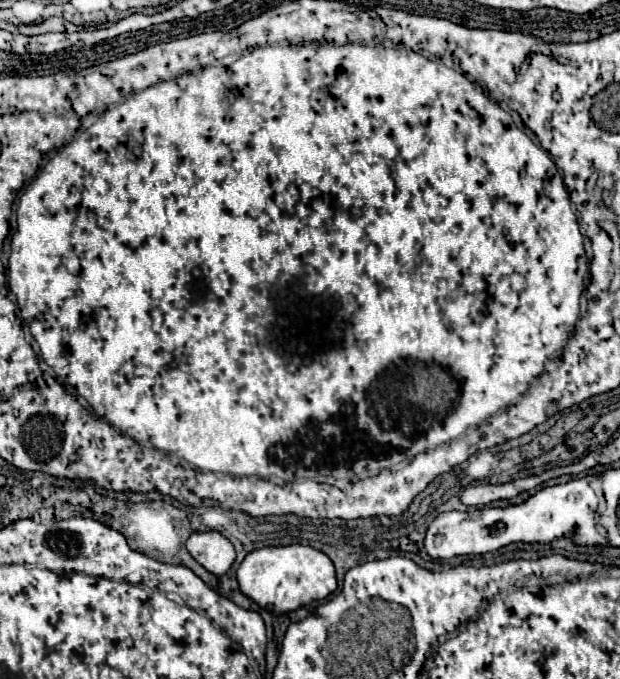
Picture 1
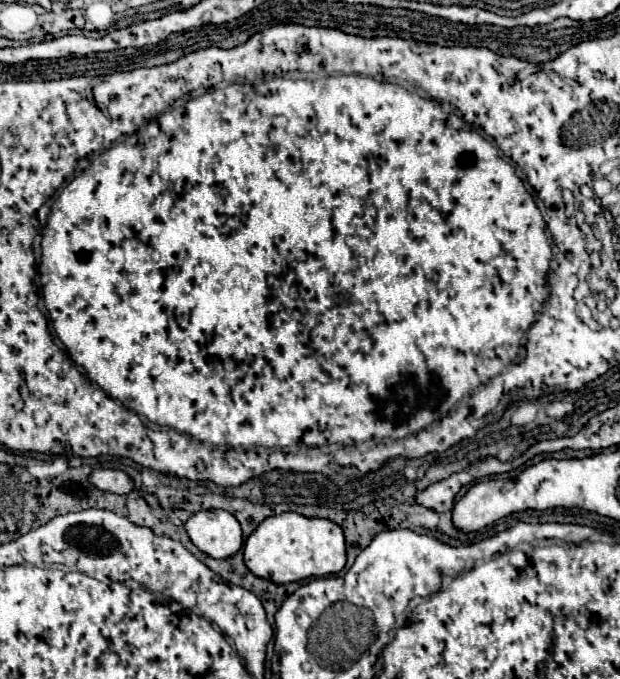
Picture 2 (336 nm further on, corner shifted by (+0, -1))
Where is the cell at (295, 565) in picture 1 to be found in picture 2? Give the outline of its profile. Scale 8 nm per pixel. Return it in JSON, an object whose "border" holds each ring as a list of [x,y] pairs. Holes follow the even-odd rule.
{"border":[[[281,513],[275,517],[267,517],[245,541],[243,545],[243,555],[245,555],[245,565],[249,571],[261,579],[273,581],[275,585],[285,585],[285,583],[295,583],[303,581],[309,577],[325,577],[325,575],[335,575],[345,567],[345,537],[339,525],[327,519],[307,519],[299,513]]]}

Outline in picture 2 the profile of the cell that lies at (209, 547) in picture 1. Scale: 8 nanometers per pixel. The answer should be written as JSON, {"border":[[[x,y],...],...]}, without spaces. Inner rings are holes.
{"border":[[[199,511],[185,523],[185,529],[193,545],[213,559],[229,559],[243,547],[239,521],[227,511]]]}

